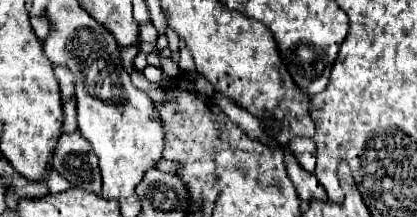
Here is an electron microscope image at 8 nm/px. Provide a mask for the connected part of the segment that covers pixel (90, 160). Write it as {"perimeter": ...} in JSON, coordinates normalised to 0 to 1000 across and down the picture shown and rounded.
{"perimeter":[[[189,599],[141,627],[122,756],[170,848],[209,885],[237,894],[242,802],[237,802],[233,728],[228,700],[218,691],[218,654],[209,654],[189,618]]]}

